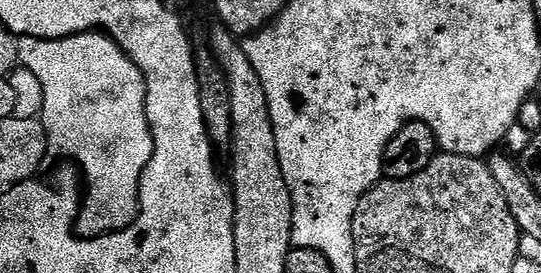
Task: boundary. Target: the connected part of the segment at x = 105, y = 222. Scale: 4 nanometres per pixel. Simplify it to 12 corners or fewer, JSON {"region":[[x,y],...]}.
{"region":[[100,30],[19,37],[76,235],[129,231],[154,154],[146,82]]}

